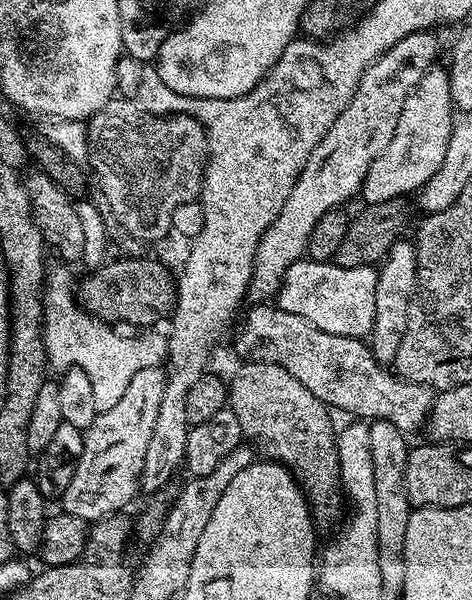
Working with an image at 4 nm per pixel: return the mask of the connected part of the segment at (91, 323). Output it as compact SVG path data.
M56 267L47 272L46 290L43 292L44 318L44 349L48 352L49 368L67 369L80 367L86 377L90 377L90 389L94 389L94 397L100 401L108 395L107 402L114 404L130 385L134 373L142 373L147 367L160 367L167 360L167 342L149 343L146 339L127 339L119 335L102 319L89 315L78 302L74 290L74 279L64 267Z

